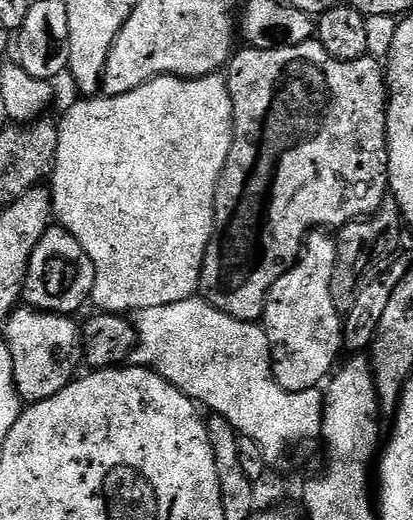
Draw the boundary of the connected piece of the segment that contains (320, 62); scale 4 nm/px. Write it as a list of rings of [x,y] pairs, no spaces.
[[[311,40],[304,44],[296,44],[295,46],[285,46],[284,48],[276,48],[275,50],[252,50],[249,48],[239,49],[237,53],[231,57],[228,63],[228,71],[225,75],[226,87],[230,93],[232,100],[232,112],[234,113],[234,139],[232,140],[232,148],[228,152],[228,160],[222,169],[222,175],[218,178],[218,187],[214,190],[214,231],[210,237],[210,243],[206,249],[206,255],[202,261],[202,268],[198,271],[198,288],[197,293],[202,301],[207,302],[212,308],[235,318],[237,322],[252,322],[257,323],[262,316],[262,309],[266,307],[266,297],[272,288],[272,284],[276,284],[276,280],[280,280],[280,276],[284,274],[289,266],[293,266],[295,259],[302,250],[302,243],[305,241],[306,235],[317,231],[319,228],[325,228],[327,231],[334,232],[343,226],[347,226],[350,222],[356,222],[364,218],[369,218],[370,215],[377,213],[387,201],[388,198],[388,179],[386,176],[386,108],[388,105],[388,87],[384,77],[384,66],[381,61],[378,62],[373,56],[357,58],[351,62],[344,60],[336,60],[328,51],[324,49],[317,40]]]

